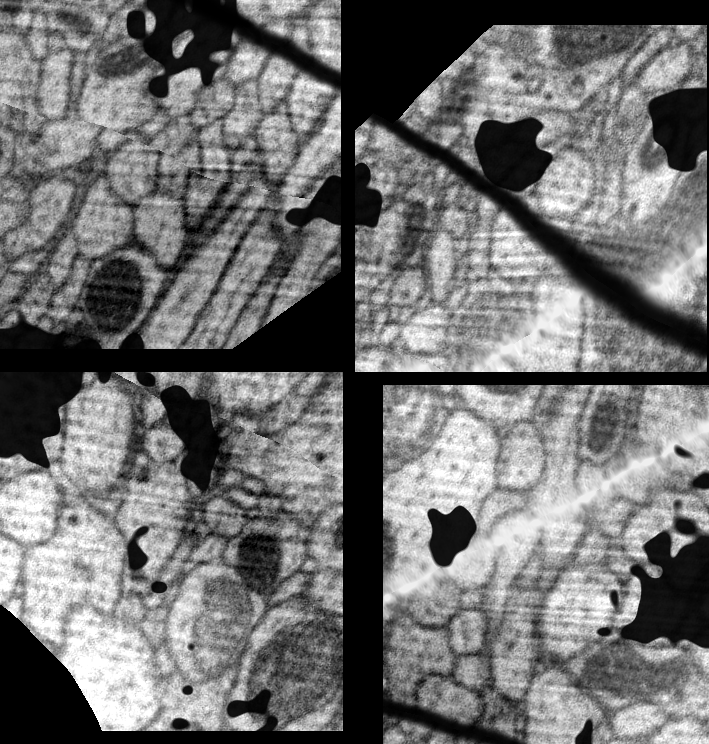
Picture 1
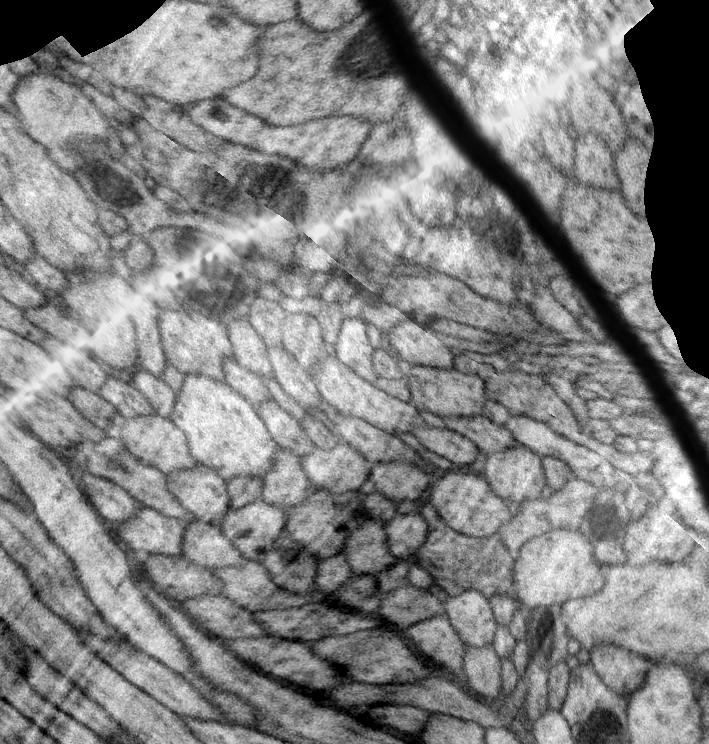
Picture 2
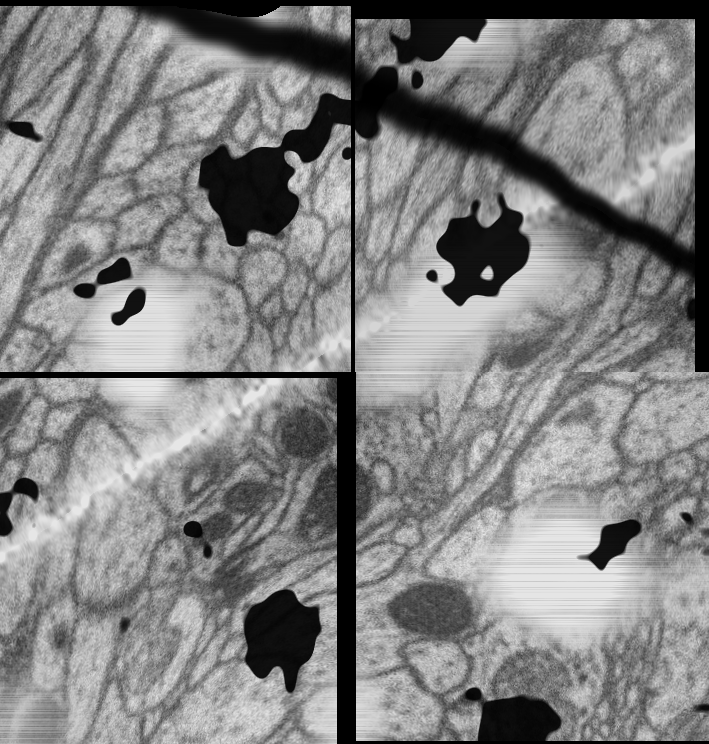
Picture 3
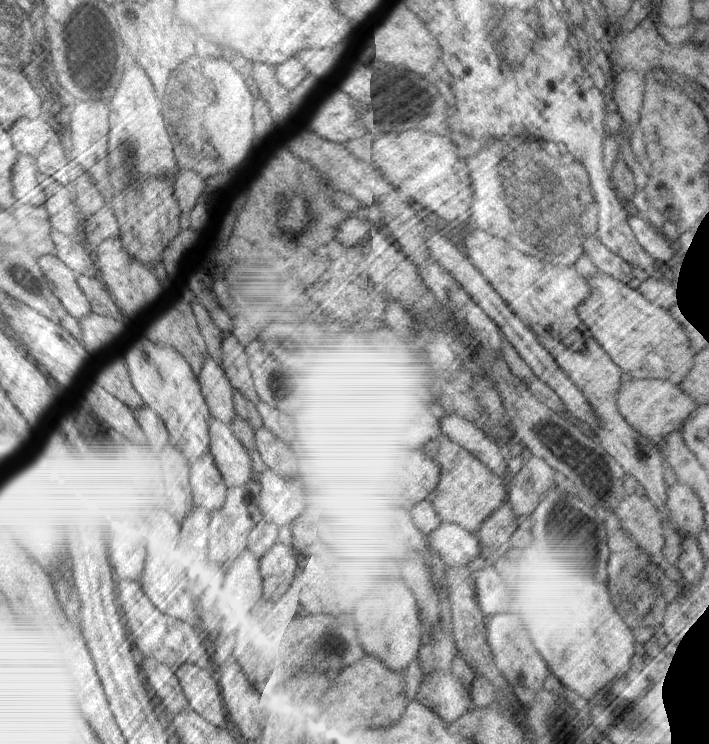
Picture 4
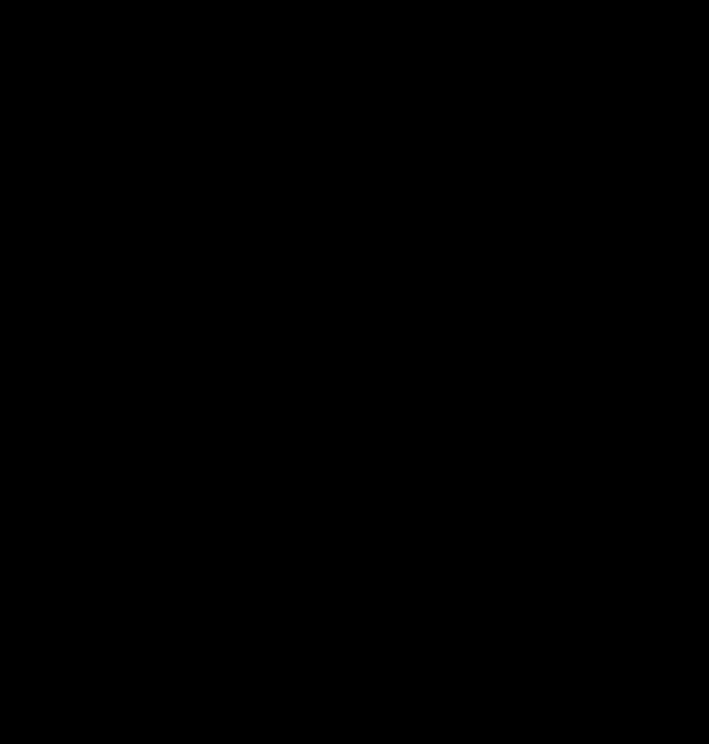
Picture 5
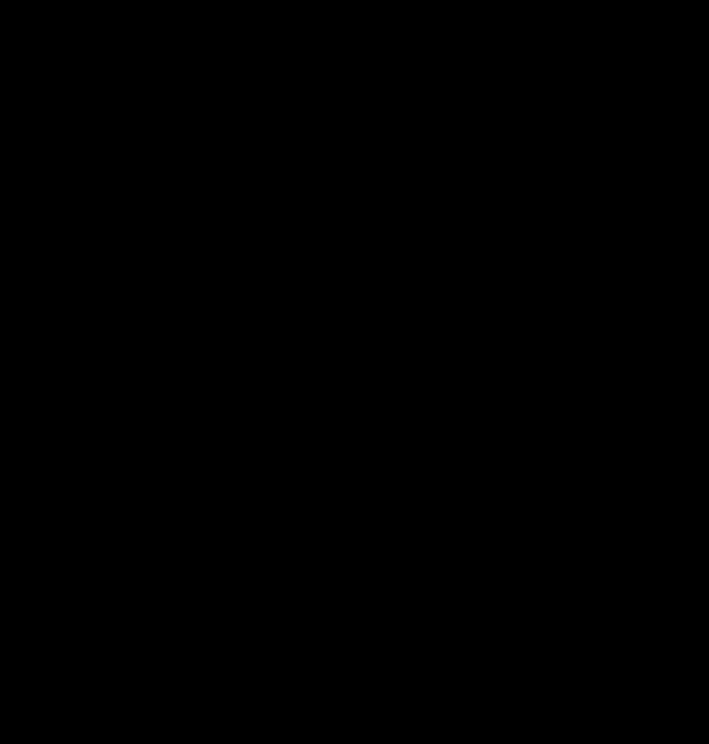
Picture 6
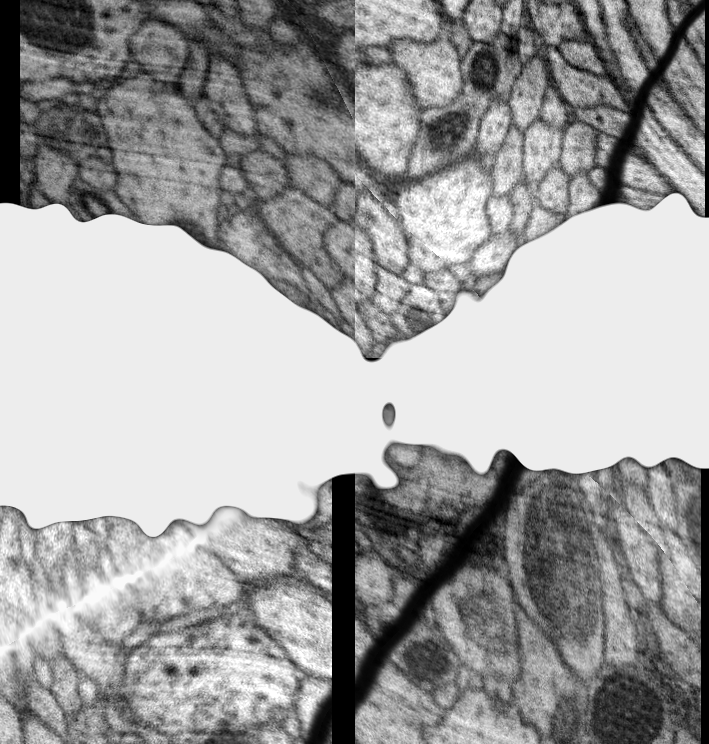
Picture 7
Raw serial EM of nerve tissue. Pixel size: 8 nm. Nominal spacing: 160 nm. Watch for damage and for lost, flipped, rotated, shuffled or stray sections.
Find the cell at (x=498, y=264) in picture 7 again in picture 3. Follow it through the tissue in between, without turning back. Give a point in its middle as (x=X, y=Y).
(x=295, y=286)

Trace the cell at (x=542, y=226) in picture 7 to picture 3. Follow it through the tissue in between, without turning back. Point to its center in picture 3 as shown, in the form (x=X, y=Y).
(x=264, y=269)

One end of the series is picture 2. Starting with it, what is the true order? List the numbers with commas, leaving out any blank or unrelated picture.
2, 3, 4, 1, 7

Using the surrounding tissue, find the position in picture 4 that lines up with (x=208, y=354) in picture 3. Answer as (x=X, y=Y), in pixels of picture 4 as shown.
(x=170, y=347)

